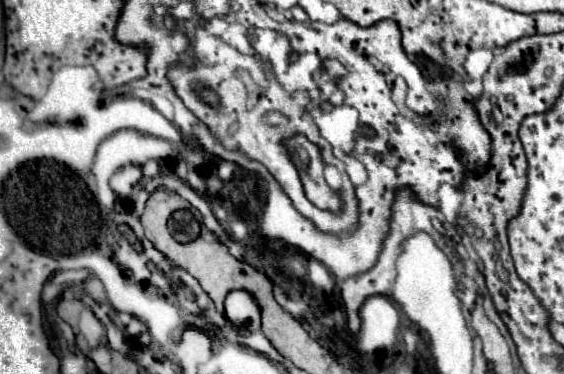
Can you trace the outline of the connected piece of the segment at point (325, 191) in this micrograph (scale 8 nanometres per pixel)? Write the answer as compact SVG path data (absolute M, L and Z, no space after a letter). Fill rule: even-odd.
M293 135L289 139L283 141L283 145L287 147L287 151L291 153L291 149L297 147L305 147L307 155L309 155L309 165L307 169L299 169L299 177L305 189L305 197L319 209L323 211L341 211L343 207L343 199L341 199L341 191L331 189L325 183L323 177L323 157L321 157L321 149L311 143L305 135Z

